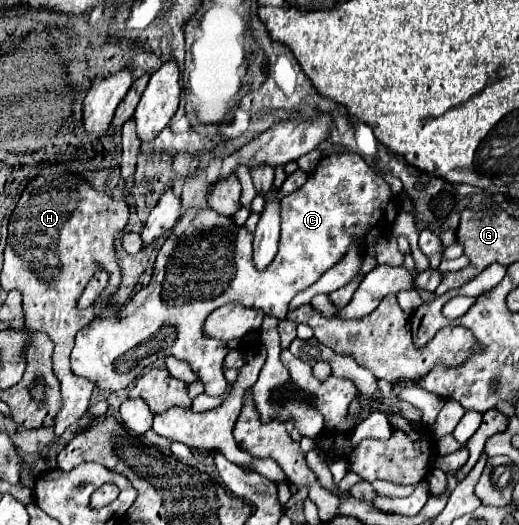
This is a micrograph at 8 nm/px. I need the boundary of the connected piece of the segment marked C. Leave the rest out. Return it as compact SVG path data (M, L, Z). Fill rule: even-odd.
M352 153L324 157L304 187L282 199L280 211L280 249L272 267L260 273L252 263L252 233L244 227L236 227L232 219L216 215L212 209L190 209L162 245L150 285L136 293L124 311L114 311L112 305L106 305L104 311L76 335L76 345L70 355L72 373L92 381L102 393L120 391L126 389L144 367L172 355L194 367L208 395L222 395L228 389L223 362L230 345L204 337L204 319L226 303L240 303L272 313L274 317L286 317L288 303L294 295L316 283L328 269L342 261L350 243L358 241L362 255L358 277L328 295L336 309L342 309L352 299L364 275L378 265L378 237L384 237L392 229L392 223L388 223L390 211L394 211L394 219L398 213L396 197L384 177L378 177L360 155Z

